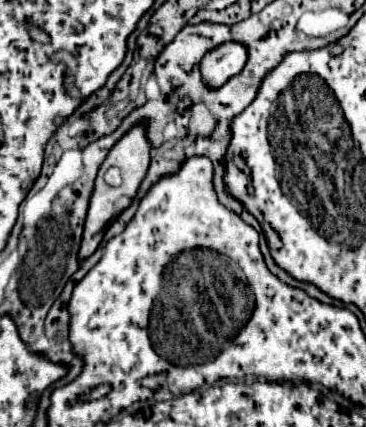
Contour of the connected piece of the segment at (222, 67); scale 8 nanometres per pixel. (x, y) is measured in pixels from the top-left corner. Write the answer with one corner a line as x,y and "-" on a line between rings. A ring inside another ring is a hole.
227,42
211,50
201,62
201,76
207,88
219,88
237,76
247,62
247,48
239,42

